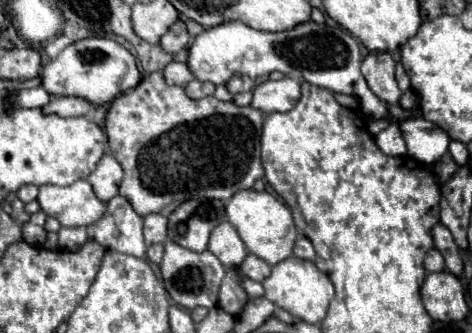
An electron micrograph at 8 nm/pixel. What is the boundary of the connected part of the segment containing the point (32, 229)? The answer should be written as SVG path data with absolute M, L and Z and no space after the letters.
M26 222L22 226L22 232L24 232L24 240L36 248L42 248L44 242L46 242L46 230L42 226L36 226L32 222Z

